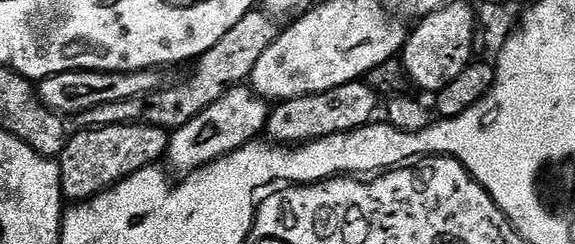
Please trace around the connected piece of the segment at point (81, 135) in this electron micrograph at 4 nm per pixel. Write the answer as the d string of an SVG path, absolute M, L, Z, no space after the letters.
M127 122L106 128L80 130L72 136L58 159L60 163L60 190L65 199L72 204L98 196L103 190L112 189L123 178L129 178L134 172L159 163L159 158L163 159L167 155L169 141L169 131L145 122Z

